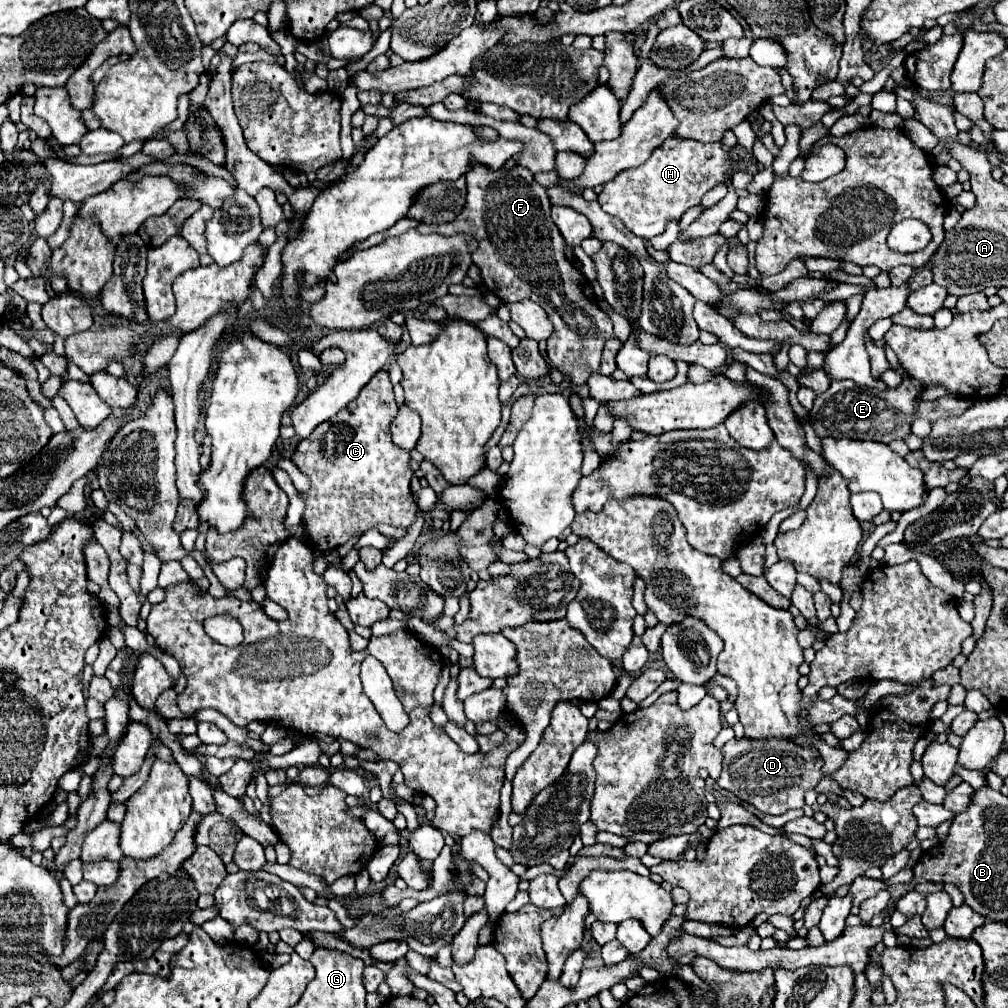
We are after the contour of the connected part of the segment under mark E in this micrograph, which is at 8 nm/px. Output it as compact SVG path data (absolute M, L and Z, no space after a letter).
M906 377L896 389L880 393L874 387L864 387L854 381L830 379L828 391L814 399L814 409L810 411L810 423L818 437L852 437L852 439L872 439L880 443L890 443L902 439L910 433L914 421L914 401L918 389Z

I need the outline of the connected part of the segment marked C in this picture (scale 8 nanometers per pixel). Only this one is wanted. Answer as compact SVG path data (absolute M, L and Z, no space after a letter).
M380 371L364 385L354 401L298 443L292 461L310 477L310 493L302 497L306 501L306 535L312 549L336 549L380 523L404 527L406 531L414 525L418 505L410 491L410 479L414 475L408 467L410 455L392 443L390 433L390 421L396 409L390 377L386 371Z

